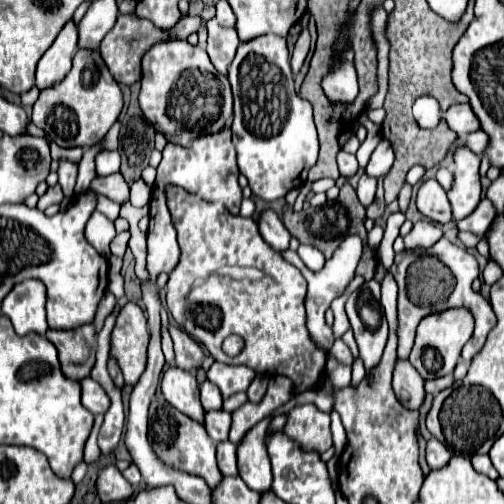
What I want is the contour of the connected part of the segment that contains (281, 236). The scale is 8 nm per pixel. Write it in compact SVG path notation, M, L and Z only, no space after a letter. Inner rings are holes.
M271 209L263 211L257 223L259 223L259 233L261 233L261 237L263 237L265 243L269 243L275 251L283 251L283 249L289 247L291 235L285 231L285 225L283 225L281 217L279 217L275 211L271 211Z

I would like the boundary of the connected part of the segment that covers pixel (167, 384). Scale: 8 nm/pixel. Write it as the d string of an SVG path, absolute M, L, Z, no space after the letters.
M169 367L165 369L161 377L161 393L163 397L181 413L189 415L191 419L199 421L203 419L205 411L199 401L199 391L197 391L197 381L191 371L183 371L179 367Z

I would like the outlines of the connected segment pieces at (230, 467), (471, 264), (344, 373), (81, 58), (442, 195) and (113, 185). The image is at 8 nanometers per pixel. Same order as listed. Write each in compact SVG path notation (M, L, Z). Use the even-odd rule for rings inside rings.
M231 441L217 443L217 467L223 475L237 475L235 445Z
M441 237L429 249L415 249L415 251L399 253L395 257L391 271L393 271L393 277L399 285L399 301L397 301L397 319L399 319L397 341L399 341L399 347L397 347L397 355L401 355L401 359L409 357L417 323L423 317L431 315L433 307L467 307L467 309L471 309L471 313L475 317L475 333L463 347L463 361L469 363L473 359L473 355L483 347L485 335L493 329L493 323L497 321L489 301L485 301L481 297L481 293L475 293L471 287L471 283L479 277L479 265L477 265L475 257L471 253L467 253L463 247L457 247L449 239ZM449 273L451 273L451 279L455 279L451 293L445 291L447 289L445 277Z
M331 355L327 361L327 377L335 387L347 387L351 383L351 367L337 363Z
M77 51L67 77L53 89L43 91L33 105L33 123L41 127L59 147L89 147L99 143L117 121L123 95L117 81L109 75L99 51Z
M425 179L417 191L417 209L431 221L447 223L451 219L451 207L445 189L435 179Z
M113 173L113 175L107 175L107 177L95 177L91 181L89 189L99 193L99 195L105 195L111 201L117 201L117 203L125 203L129 199L129 185L125 183L121 173Z

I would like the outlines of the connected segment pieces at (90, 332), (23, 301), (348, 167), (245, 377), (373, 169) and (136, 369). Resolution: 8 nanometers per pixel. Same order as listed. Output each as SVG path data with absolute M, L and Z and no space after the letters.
M81 325L67 331L49 329L45 335L59 351L59 363L63 375L81 381L89 377L95 365L95 329L93 325Z
M37 279L13 287L1 305L1 311L11 319L17 335L45 335L45 287L41 287Z
M339 151L337 153L337 165L339 165L339 173L343 177L349 177L349 175L355 175L357 173L357 159L355 155L347 153L347 151Z
M215 361L207 371L207 379L219 387L223 397L231 397L239 391L247 391L255 379L255 371L245 365L225 365Z
M381 137L379 145L375 147L375 151L373 151L373 155L371 155L371 159L369 159L367 167L365 167L365 171L371 177L383 177L383 175L387 175L387 171L389 171L391 165L393 165L391 143L389 143L389 139Z
M125 303L117 313L115 327L111 331L109 357L117 361L127 385L137 383L141 371L145 369L147 343L149 331L141 307L135 303Z

